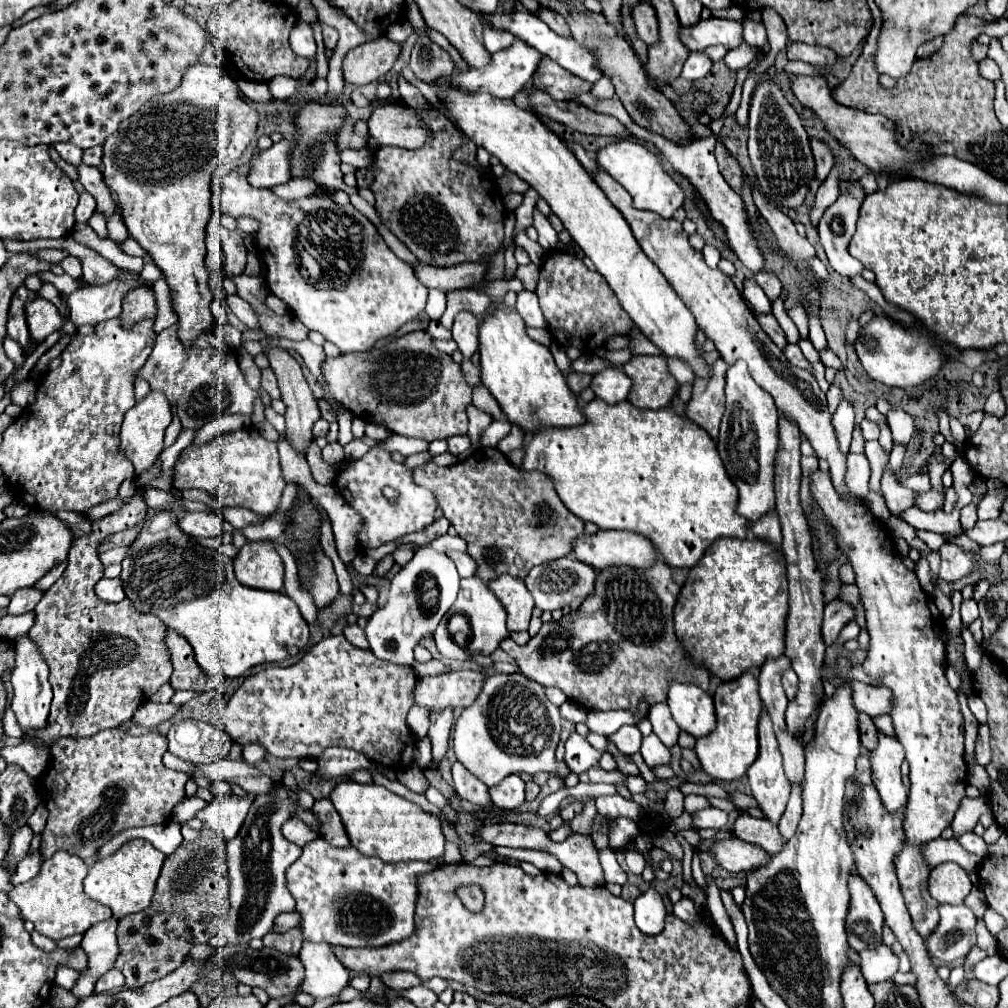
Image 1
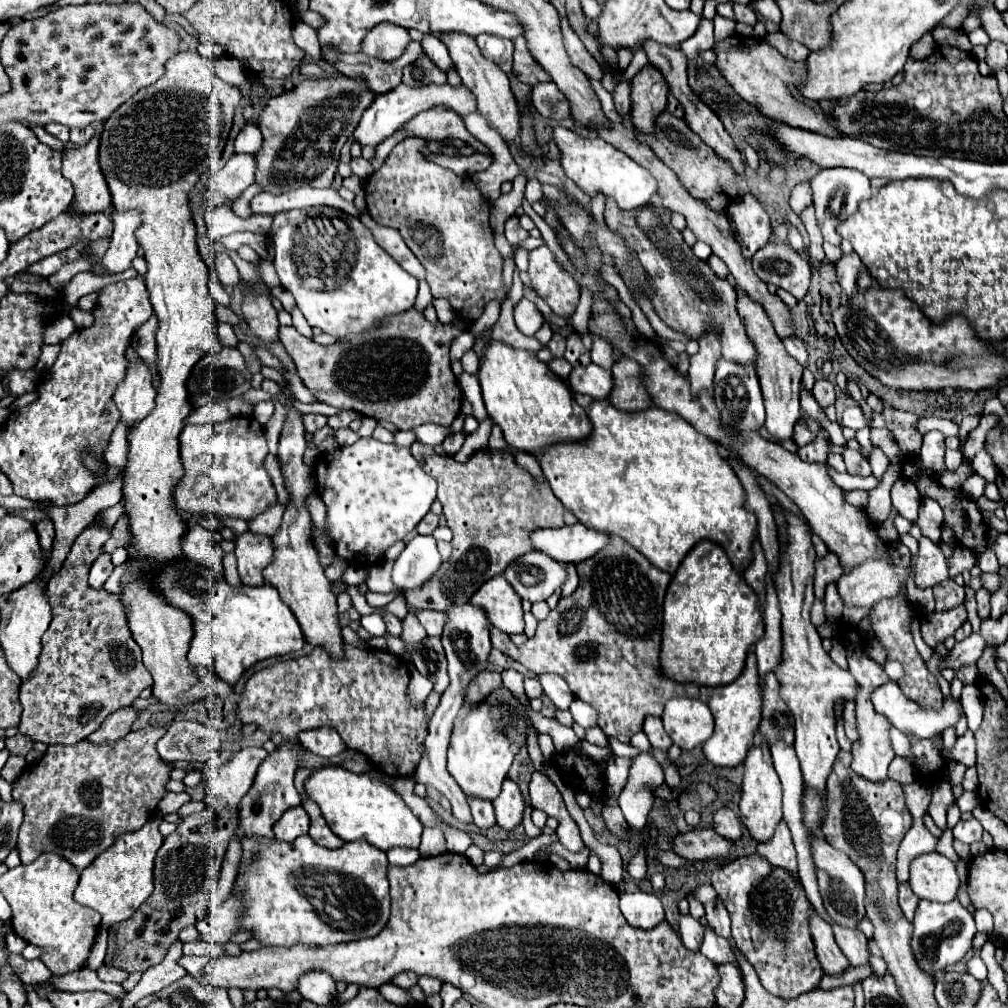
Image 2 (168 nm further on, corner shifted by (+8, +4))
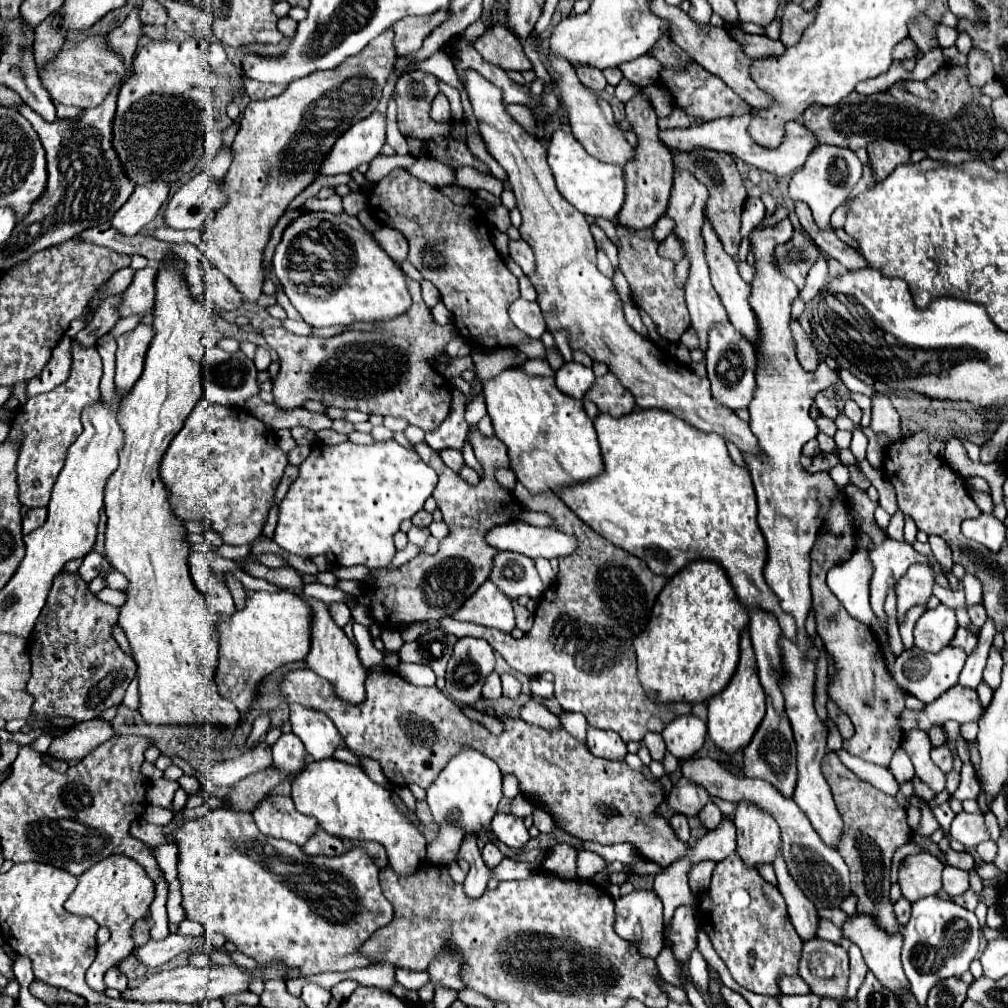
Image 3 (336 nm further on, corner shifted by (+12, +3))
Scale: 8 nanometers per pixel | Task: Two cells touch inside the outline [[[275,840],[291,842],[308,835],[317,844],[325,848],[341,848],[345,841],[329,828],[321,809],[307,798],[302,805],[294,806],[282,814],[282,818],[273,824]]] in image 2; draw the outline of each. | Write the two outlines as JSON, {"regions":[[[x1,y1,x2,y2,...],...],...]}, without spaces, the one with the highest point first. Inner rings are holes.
{"regions":[[[307,798,302,801,302,806,310,816,308,836,311,839,317,842,317,844,330,849,341,848,345,844,345,841,341,840,340,836,336,836,331,828,329,828,321,809,315,802]],[[302,805,294,806,282,814,282,818,273,824,275,840,291,842,297,838,308,835,310,816]]]}

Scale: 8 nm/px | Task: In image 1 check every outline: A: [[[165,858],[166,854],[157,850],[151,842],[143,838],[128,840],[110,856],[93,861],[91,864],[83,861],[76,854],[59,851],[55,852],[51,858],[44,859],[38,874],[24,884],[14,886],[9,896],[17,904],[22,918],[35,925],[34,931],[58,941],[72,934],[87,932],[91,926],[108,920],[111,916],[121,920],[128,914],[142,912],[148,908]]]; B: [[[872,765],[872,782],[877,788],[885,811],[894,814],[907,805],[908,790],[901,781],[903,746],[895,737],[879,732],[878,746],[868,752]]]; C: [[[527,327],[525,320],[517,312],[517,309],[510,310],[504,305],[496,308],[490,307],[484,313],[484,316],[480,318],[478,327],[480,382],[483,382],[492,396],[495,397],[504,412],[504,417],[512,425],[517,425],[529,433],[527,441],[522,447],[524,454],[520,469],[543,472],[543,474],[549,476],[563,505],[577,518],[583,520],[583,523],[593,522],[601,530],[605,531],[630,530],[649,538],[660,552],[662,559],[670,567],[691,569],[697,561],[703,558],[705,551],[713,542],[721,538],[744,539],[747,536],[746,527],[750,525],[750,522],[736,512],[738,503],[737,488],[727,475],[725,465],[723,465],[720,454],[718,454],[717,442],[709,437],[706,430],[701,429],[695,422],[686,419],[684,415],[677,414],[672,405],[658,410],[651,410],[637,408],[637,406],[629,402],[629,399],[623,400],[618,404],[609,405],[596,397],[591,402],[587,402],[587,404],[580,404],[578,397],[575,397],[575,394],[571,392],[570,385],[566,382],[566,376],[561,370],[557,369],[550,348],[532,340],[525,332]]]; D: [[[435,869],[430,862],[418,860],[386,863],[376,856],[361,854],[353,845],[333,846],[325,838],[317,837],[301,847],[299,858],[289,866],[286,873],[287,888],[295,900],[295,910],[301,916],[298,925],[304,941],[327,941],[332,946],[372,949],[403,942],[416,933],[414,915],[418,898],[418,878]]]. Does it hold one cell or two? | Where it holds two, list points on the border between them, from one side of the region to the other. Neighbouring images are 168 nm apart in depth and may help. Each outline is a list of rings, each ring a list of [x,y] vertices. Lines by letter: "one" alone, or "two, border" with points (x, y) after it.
A: two, border (89, 864), (83, 881), (83, 890), (93, 900), (106, 905), (112, 915)
B: one
C: two, border (579, 403), (579, 410), (584, 417), (581, 423), (570, 426), (540, 426), (529, 434)
D: one

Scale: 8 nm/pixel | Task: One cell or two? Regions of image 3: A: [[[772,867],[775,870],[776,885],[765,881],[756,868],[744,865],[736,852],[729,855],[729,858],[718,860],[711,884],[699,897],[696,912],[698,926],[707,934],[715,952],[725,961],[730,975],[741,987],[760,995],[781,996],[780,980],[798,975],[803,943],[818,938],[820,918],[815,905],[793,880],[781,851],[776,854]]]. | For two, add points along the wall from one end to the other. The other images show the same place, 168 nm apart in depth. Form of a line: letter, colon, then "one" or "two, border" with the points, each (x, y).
A: two, border (775, 886), (783, 898), (790, 923), (803, 942)

